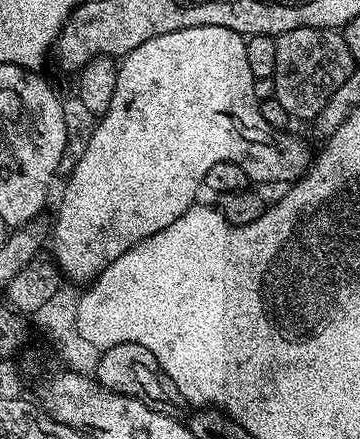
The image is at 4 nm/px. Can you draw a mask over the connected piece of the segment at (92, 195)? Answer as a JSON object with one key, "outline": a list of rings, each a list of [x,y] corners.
{"outline":[[[198,24],[196,28],[186,28],[177,30],[173,34],[161,34],[157,38],[149,38],[141,46],[137,46],[127,56],[122,57],[117,74],[117,90],[113,90],[113,102],[109,102],[109,110],[105,110],[103,116],[98,117],[95,129],[91,132],[91,137],[87,140],[87,145],[83,148],[83,153],[79,156],[79,161],[75,164],[75,169],[71,172],[71,177],[67,180],[67,185],[63,188],[63,201],[59,204],[59,217],[53,220],[53,244],[55,240],[55,252],[53,259],[59,265],[60,273],[71,280],[76,280],[80,286],[86,286],[92,280],[108,268],[121,254],[125,254],[137,242],[157,234],[157,230],[165,230],[165,226],[177,222],[185,210],[189,210],[192,204],[200,199],[199,192],[203,188],[205,174],[209,174],[212,166],[217,166],[217,162],[233,162],[245,170],[248,181],[259,184],[279,184],[282,180],[294,182],[311,167],[313,163],[313,152],[310,152],[301,141],[295,136],[286,136],[288,133],[283,130],[276,130],[261,118],[259,102],[255,97],[255,79],[249,70],[249,61],[245,58],[246,39],[238,32],[229,30],[225,26],[205,26]]]}

